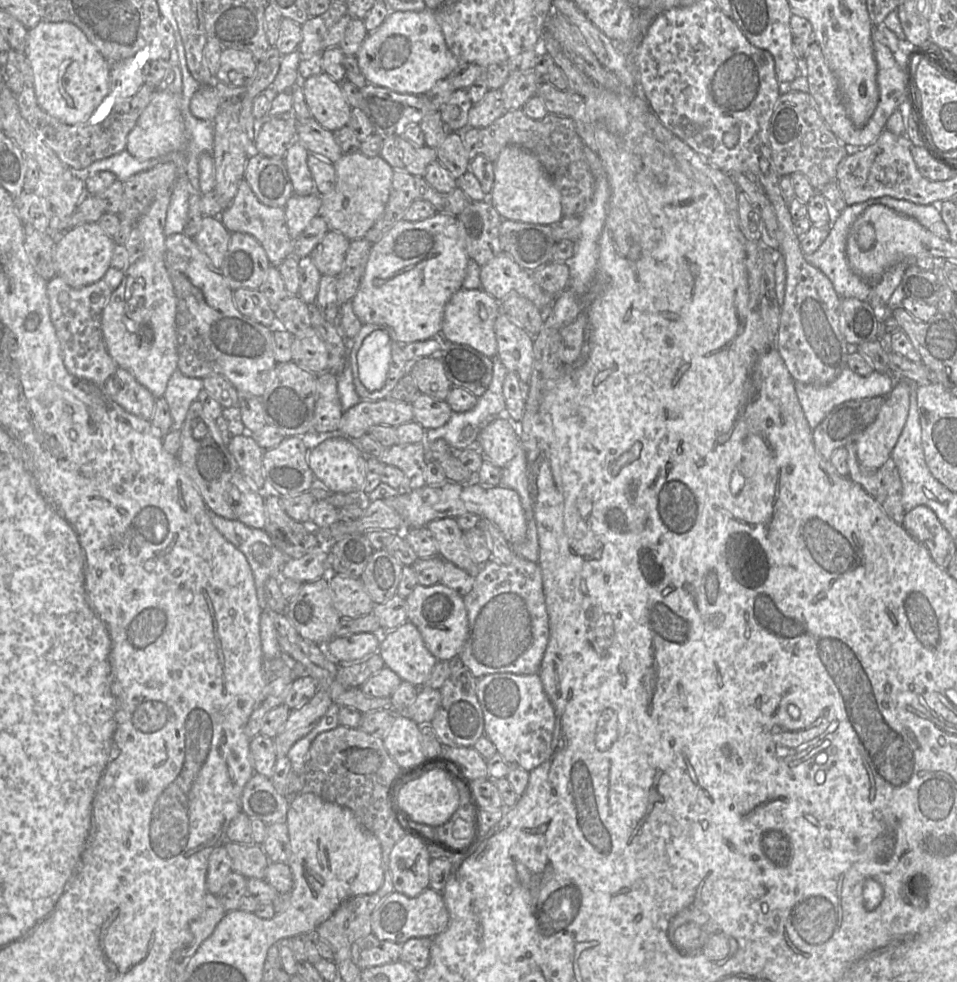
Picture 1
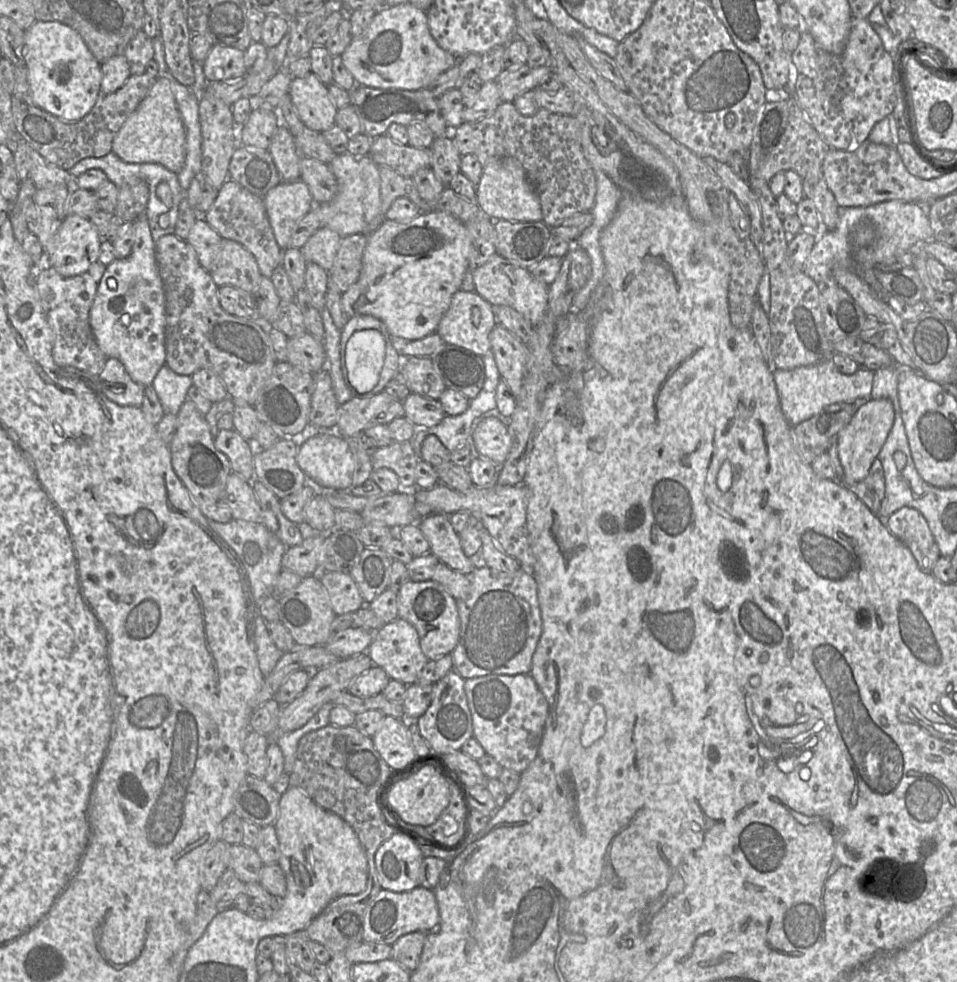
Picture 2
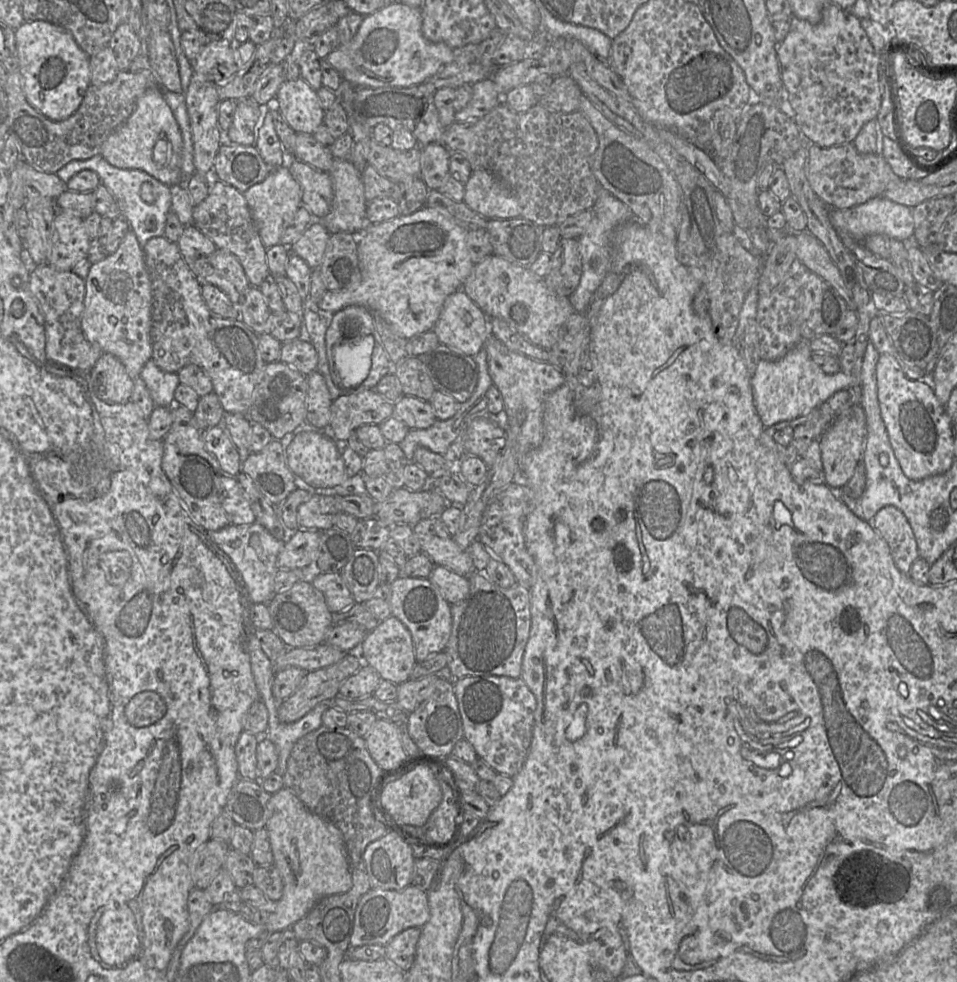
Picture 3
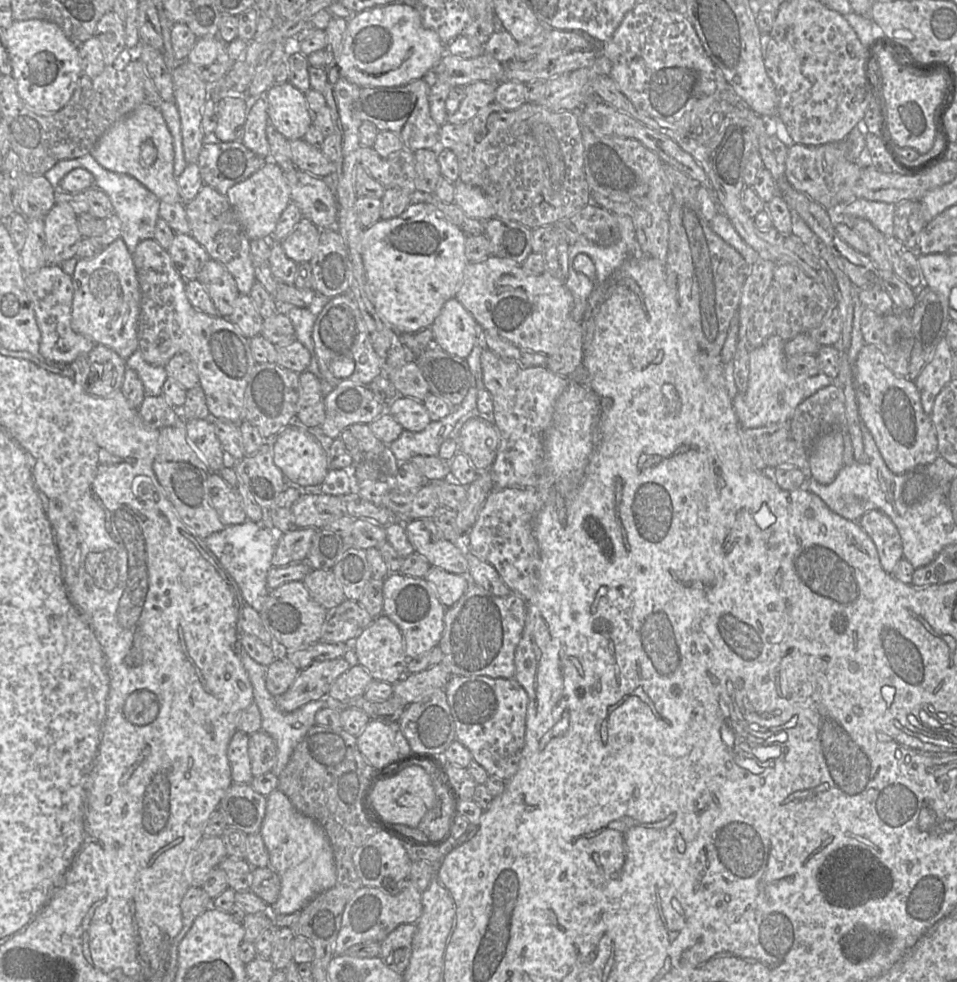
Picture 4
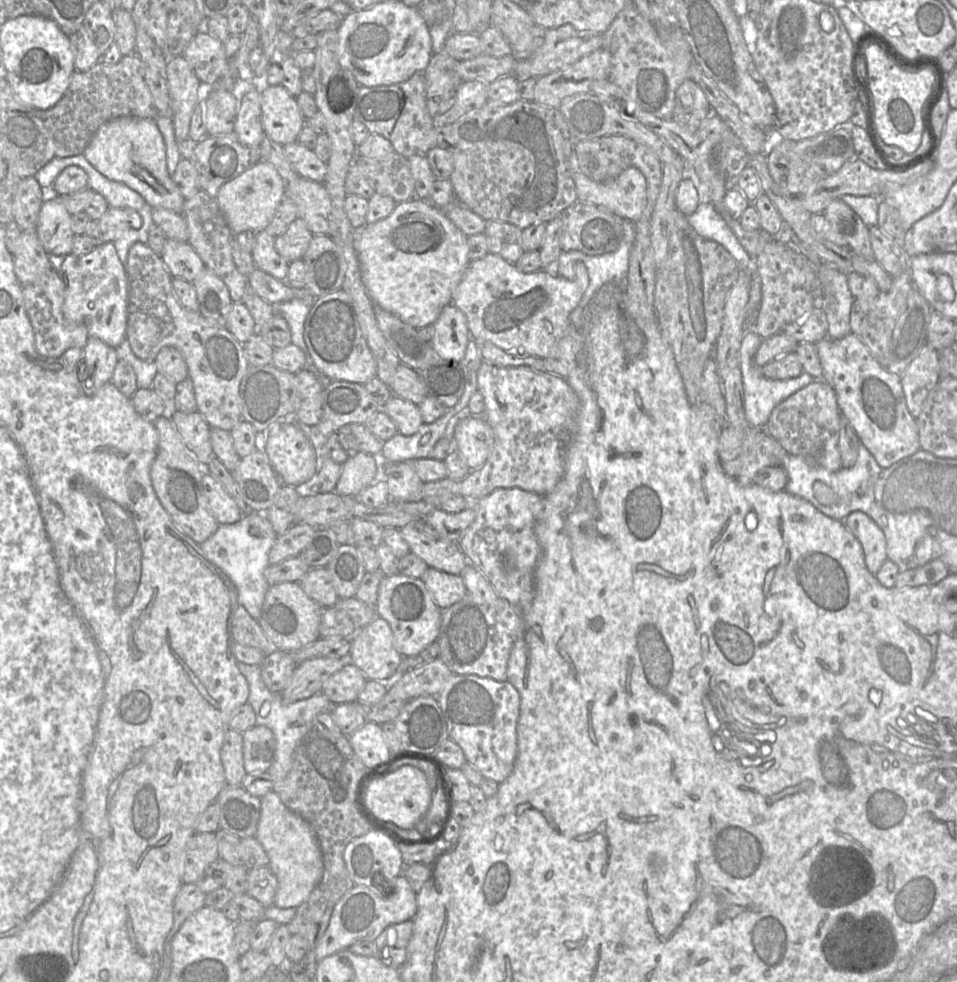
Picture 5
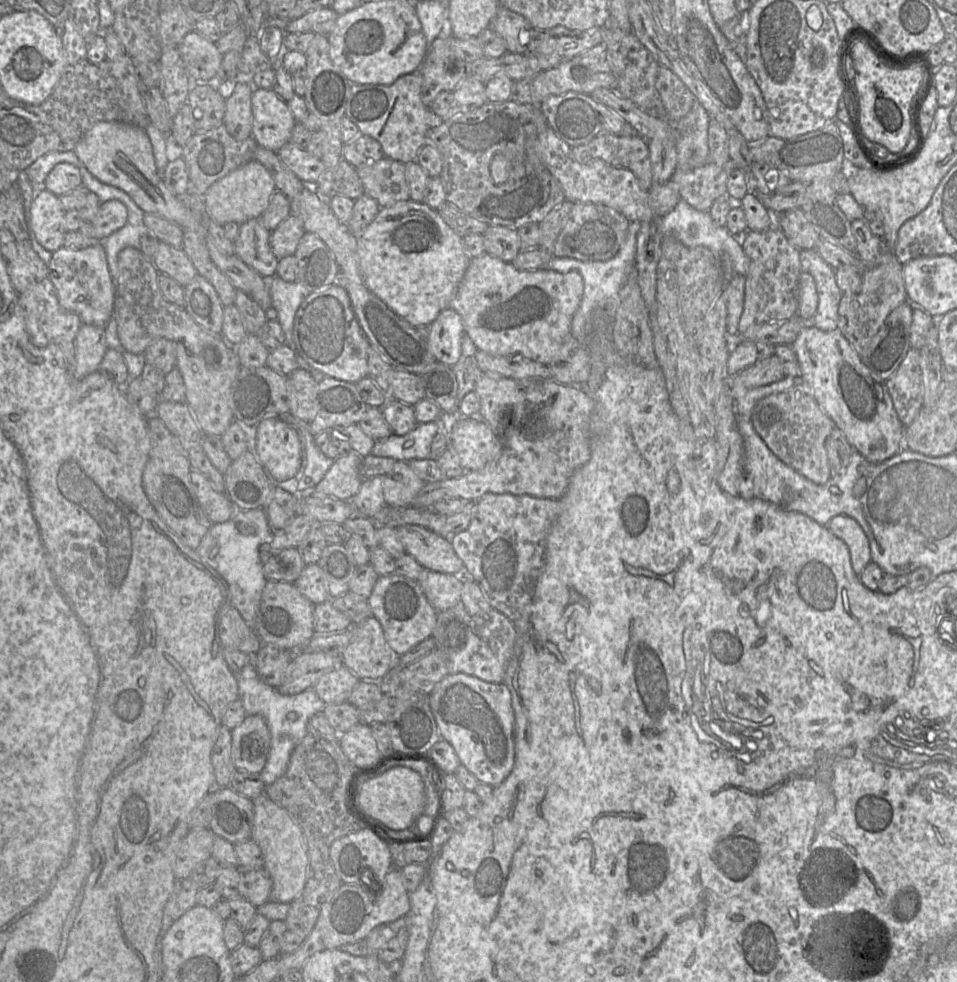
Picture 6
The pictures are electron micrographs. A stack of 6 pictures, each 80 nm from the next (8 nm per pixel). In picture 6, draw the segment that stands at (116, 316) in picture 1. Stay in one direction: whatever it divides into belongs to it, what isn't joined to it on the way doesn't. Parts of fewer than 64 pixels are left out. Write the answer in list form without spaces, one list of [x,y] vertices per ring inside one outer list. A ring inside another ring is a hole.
[[[62,246],[52,253],[47,268],[60,306],[76,314],[82,323],[104,328],[113,316],[115,285],[103,246],[83,250],[71,250]]]

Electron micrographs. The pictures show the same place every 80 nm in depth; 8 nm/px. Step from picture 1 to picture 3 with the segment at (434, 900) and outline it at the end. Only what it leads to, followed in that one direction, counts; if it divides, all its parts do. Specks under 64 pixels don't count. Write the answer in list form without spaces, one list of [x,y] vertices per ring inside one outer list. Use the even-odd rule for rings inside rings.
[[[411,884],[401,891],[371,889],[359,900],[353,920],[353,929],[350,940],[351,948],[365,945],[386,946],[400,932],[416,927],[422,928],[430,919],[430,907],[427,892]]]

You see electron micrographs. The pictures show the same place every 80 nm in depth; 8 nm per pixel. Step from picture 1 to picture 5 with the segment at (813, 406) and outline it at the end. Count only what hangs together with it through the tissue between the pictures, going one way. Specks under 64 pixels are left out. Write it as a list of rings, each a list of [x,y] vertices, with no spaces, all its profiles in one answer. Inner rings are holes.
[[[747,333],[740,348],[740,369],[743,384],[743,411],[747,424],[753,428],[765,428],[773,409],[789,396],[806,387],[817,379],[809,374],[802,373],[800,376],[784,380],[773,380],[766,378],[761,367],[754,362],[754,355],[764,338],[753,333]]]

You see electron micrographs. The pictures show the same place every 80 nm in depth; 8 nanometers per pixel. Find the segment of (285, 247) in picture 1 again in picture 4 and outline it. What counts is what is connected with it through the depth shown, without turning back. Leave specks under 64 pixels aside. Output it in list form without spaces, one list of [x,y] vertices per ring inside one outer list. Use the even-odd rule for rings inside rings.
[[[204,185],[196,197],[185,204],[190,235],[207,251],[211,260],[222,264],[233,276],[240,295],[249,294],[256,282],[255,268],[246,235],[225,194]]]

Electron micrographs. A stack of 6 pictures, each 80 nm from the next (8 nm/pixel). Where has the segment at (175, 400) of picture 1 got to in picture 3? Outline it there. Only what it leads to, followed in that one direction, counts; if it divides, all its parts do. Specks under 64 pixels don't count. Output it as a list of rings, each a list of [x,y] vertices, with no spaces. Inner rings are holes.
[[[150,360],[143,366],[139,377],[145,383],[156,406],[175,405],[174,393],[180,384],[177,373],[164,372]]]

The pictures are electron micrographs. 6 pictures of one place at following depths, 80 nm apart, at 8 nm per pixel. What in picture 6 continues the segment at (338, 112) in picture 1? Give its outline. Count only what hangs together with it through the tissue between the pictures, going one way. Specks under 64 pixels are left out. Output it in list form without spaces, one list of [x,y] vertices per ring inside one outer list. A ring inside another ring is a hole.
[[[254,89],[251,96],[251,108],[253,115],[252,138],[257,146],[277,151],[290,142],[292,129],[297,122],[286,101],[281,99],[272,89]]]

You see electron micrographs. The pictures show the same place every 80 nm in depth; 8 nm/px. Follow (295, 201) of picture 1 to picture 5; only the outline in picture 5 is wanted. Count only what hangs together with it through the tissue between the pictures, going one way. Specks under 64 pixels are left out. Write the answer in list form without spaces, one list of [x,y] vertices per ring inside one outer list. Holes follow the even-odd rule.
[[[260,161],[222,185],[215,196],[219,208],[234,235],[258,233],[270,224],[276,208],[285,196],[286,182],[268,162]]]

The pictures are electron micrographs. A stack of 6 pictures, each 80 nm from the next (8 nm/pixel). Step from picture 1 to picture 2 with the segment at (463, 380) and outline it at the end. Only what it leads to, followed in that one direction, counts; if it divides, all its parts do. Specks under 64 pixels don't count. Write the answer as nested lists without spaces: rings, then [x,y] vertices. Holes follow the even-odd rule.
[[[443,343],[430,356],[446,389],[452,389],[472,400],[485,381],[483,358],[465,348]]]

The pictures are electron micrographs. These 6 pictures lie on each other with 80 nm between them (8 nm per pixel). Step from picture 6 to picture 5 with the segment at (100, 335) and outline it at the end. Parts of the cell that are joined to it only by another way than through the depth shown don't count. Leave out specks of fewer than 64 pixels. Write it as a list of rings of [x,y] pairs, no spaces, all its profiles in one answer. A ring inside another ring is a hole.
[[[88,338],[79,365],[82,387],[86,394],[94,394],[104,384],[111,382],[118,360],[115,348],[98,338]]]

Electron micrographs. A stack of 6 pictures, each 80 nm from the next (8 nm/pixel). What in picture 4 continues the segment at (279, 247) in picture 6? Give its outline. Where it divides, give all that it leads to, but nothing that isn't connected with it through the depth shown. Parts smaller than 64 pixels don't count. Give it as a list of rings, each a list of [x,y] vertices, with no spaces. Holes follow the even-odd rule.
[[[303,217],[290,234],[280,242],[280,246],[289,259],[296,263],[308,263],[317,248],[321,231]]]

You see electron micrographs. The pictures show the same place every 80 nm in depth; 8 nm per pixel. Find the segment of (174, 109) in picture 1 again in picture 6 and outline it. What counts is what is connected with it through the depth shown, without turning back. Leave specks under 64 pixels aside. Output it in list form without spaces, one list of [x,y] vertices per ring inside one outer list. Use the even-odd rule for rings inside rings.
[[[99,122],[81,138],[74,153],[100,182],[126,192],[144,213],[153,213],[177,224],[188,225],[188,209],[157,174],[151,141],[144,130],[123,122]]]

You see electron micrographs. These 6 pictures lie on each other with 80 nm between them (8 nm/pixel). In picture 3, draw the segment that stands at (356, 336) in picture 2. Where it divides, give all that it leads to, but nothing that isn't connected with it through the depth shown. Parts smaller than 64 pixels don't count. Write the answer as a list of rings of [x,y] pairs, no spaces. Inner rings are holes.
[[[372,335],[341,340],[334,347],[333,369],[338,375],[338,387],[344,391],[355,389],[367,378],[375,346]]]

